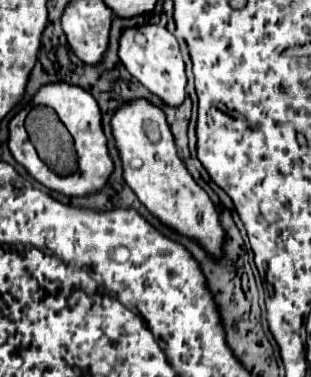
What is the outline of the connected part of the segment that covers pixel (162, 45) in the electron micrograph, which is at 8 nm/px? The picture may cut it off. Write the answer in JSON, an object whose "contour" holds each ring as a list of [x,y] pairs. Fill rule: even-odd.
{"contour":[[[148,24],[140,28],[128,28],[120,38],[120,60],[126,70],[166,106],[180,106],[186,98],[186,74],[178,40],[162,26]]]}

